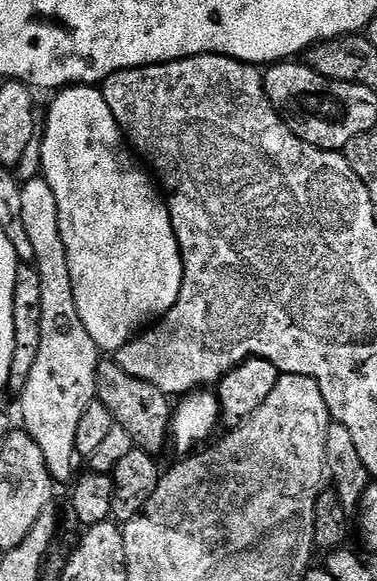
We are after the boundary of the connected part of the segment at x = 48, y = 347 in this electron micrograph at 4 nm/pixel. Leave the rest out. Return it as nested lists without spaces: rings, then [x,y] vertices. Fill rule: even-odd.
[[[43,176],[24,182],[21,191],[23,225],[27,228],[27,237],[31,239],[31,248],[35,251],[32,265],[39,272],[41,339],[35,368],[31,368],[31,376],[19,392],[20,425],[31,436],[31,440],[39,444],[39,452],[43,452],[43,460],[54,483],[69,484],[75,478],[73,458],[78,457],[75,431],[79,429],[83,412],[87,412],[87,404],[95,401],[97,396],[95,376],[99,351],[95,340],[91,340],[91,332],[87,332],[87,328],[83,328],[83,320],[79,320],[79,308],[75,308],[67,248],[63,248],[63,236],[59,236],[59,204],[55,204],[55,192],[51,192],[51,184],[47,184]]]

